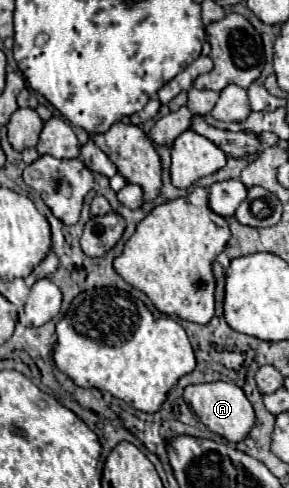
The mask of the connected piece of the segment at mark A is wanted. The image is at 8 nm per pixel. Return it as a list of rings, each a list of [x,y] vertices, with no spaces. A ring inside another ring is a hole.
[[[208,382],[208,384],[194,384],[184,388],[184,400],[190,404],[194,414],[200,418],[200,422],[214,434],[230,440],[240,442],[248,436],[248,432],[254,426],[254,408],[244,396],[244,392],[236,384],[228,382]]]

